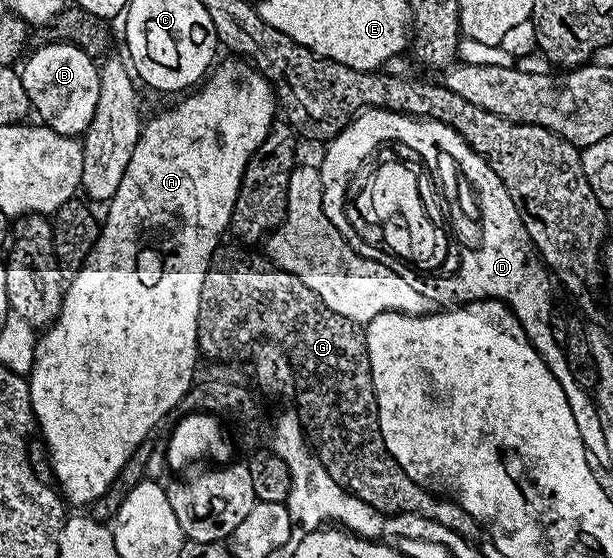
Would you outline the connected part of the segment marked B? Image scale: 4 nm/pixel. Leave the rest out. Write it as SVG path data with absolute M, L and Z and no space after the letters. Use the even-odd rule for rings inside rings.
M46 43L35 49L32 56L29 54L23 60L24 67L20 71L31 110L37 111L39 122L54 133L65 137L83 136L98 105L100 73L97 60L73 43Z

